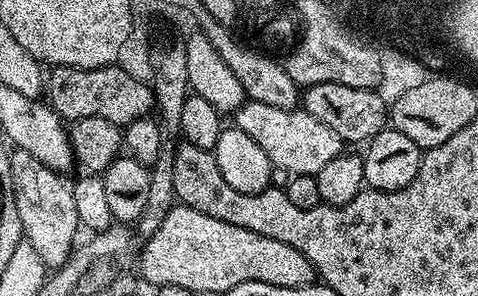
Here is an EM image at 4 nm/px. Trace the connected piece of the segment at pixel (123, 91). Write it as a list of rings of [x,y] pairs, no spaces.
[[[117,65],[98,69],[58,67],[51,73],[53,75],[49,74],[46,79],[46,99],[65,121],[75,121],[93,115],[106,118],[117,125],[127,125],[135,119],[145,118],[153,110],[151,86],[130,77],[129,73]]]

